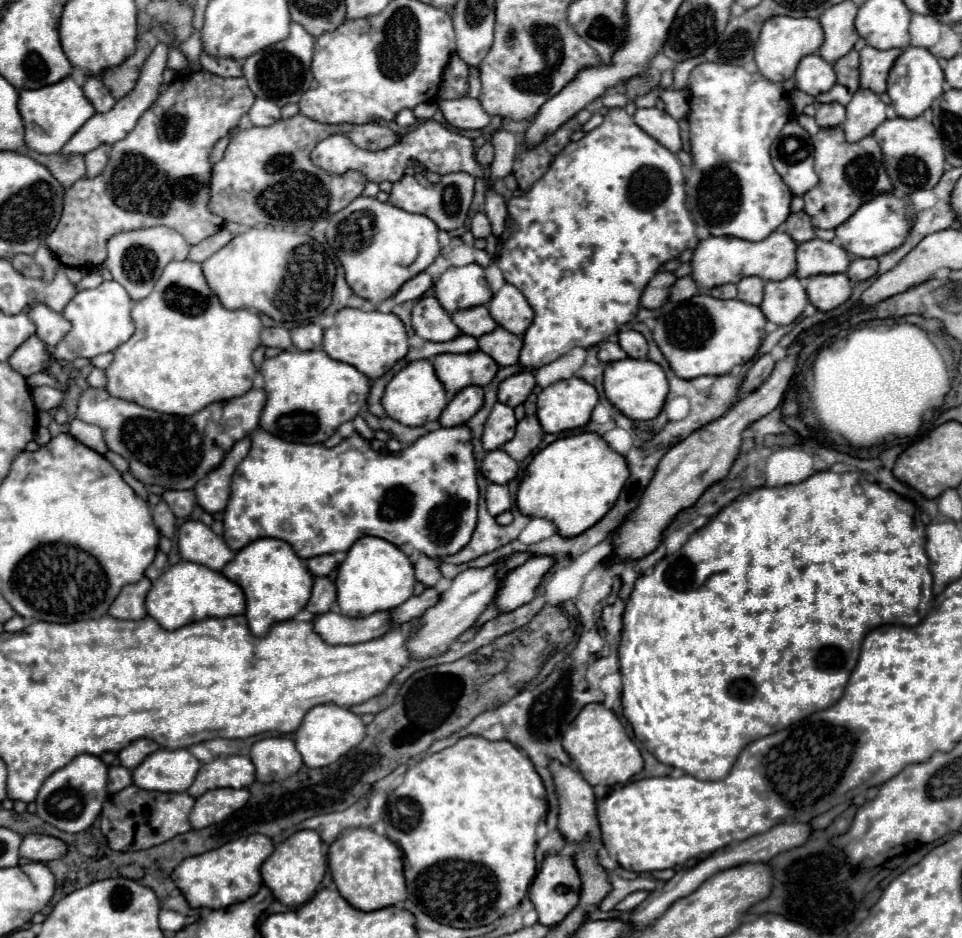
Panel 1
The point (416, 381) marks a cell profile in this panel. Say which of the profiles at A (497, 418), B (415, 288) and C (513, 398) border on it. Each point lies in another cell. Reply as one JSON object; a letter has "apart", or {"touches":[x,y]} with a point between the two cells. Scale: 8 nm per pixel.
{"A":"apart","B":"apart","C":"apart"}

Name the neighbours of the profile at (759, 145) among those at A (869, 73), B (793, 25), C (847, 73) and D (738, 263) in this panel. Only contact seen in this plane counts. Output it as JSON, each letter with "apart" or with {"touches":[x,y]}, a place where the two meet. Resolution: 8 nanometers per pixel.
{"A":"apart","B":{"touches":[768,79]},"C":"apart","D":{"touches":[744,239]}}

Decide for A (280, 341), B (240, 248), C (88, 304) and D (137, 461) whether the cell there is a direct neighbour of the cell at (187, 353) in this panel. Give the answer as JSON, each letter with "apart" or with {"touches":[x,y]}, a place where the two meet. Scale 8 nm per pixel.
{"A":{"touches":[260,335]},"B":{"touches":[223,304]},"C":{"touches":[131,323]},"D":{"touches":[168,413]}}

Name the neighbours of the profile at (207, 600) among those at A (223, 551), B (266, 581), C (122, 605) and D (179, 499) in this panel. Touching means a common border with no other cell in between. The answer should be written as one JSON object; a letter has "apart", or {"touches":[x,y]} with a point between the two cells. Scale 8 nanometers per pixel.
{"A":{"touches":[201,563]},"B":{"touches":[239,587]},"C":{"touches":[145,598]},"D":"apart"}

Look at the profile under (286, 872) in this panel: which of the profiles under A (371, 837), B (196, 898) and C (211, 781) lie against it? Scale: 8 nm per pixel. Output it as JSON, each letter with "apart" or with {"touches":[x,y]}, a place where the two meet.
{"A":{"touches":[327,861]},"B":{"touches":[263,862]},"C":"apart"}

